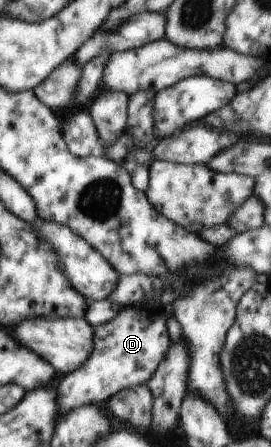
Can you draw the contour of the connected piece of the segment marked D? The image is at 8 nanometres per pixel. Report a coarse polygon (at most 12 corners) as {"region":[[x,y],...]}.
{"region":[[169,303],[125,306],[55,391],[57,419],[154,375]]}

